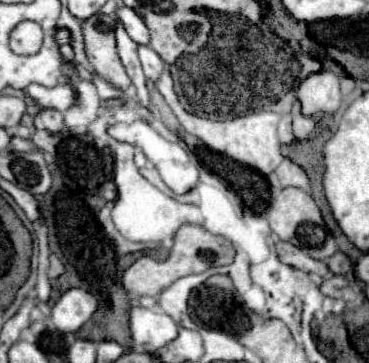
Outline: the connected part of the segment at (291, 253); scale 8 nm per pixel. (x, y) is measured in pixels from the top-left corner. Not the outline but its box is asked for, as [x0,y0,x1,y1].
[277,241,329,277]

